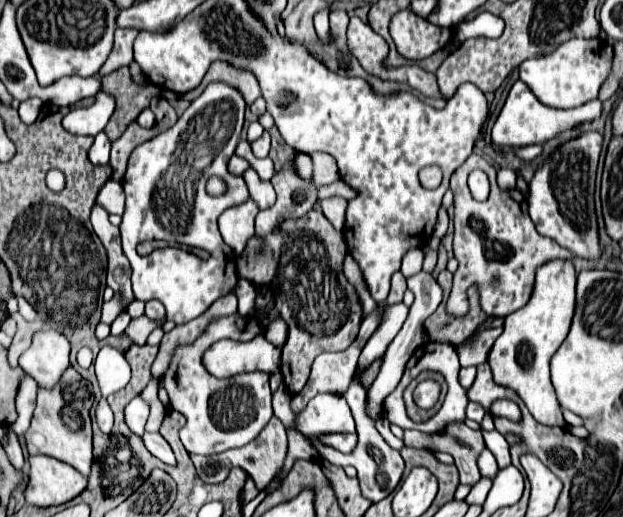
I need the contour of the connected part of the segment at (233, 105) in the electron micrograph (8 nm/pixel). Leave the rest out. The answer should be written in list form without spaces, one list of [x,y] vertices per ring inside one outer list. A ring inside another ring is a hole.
[[[211,83],[173,127],[135,147],[123,177],[127,207],[121,221],[121,237],[123,251],[129,251],[129,259],[137,259],[137,263],[143,259],[137,255],[137,247],[129,247],[129,243],[159,239],[187,247],[201,247],[209,253],[223,241],[217,229],[217,217],[225,209],[249,199],[245,181],[227,171],[227,161],[239,143],[243,113],[245,101],[237,89],[225,83]],[[213,175],[219,175],[225,181],[227,189],[223,195],[213,197],[207,193],[205,185]]]

